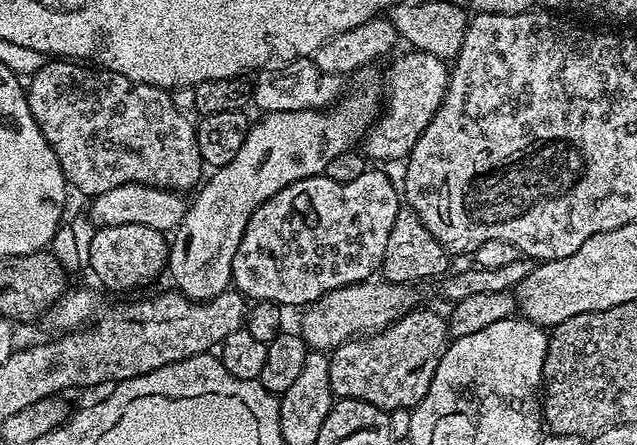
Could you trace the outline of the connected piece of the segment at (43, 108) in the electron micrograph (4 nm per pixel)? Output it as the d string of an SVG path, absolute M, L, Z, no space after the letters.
M50 58L40 66L40 70L36 70L34 76L29 77L25 90L26 101L32 110L32 118L36 118L36 126L40 126L48 146L52 146L52 150L60 162L60 170L64 174L66 183L73 191L75 188L76 191L83 192L87 198L93 198L104 194L104 190L116 190L116 186L147 184L153 188L168 188L172 192L186 194L189 193L189 188L191 190L197 189L203 183L204 165L200 158L200 146L196 142L195 125L192 123L192 120L190 124L191 117L187 113L176 108L167 89L157 88L151 84L133 84L132 81L120 74L99 70L97 67L87 66L82 62L71 62L66 58Z

